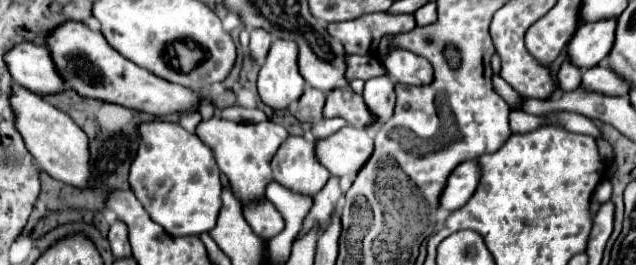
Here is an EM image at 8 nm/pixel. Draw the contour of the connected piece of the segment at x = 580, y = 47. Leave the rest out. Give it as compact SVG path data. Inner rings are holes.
M599 20L577 28L567 44L567 58L573 66L585 70L601 64L611 52L615 38L615 20Z

